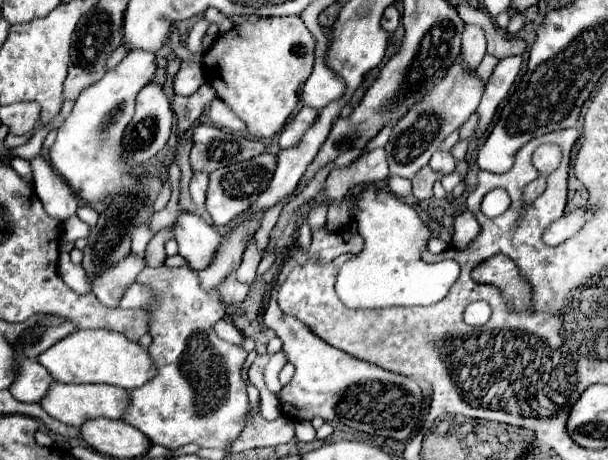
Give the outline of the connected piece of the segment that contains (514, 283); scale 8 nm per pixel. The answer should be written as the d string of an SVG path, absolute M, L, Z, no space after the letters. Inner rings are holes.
M492 255L478 263L472 271L472 279L480 283L498 285L504 297L508 297L508 301L516 309L526 309L526 305L530 303L528 283L520 277L514 261L506 255Z

